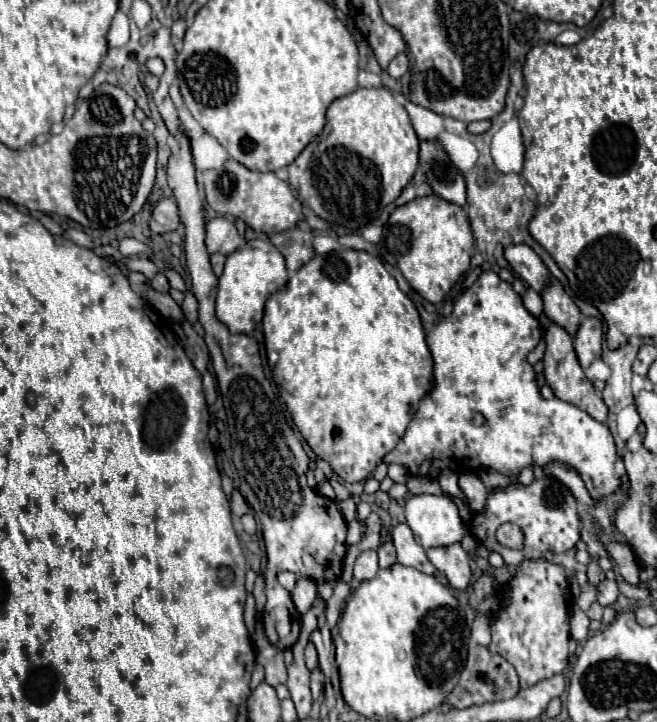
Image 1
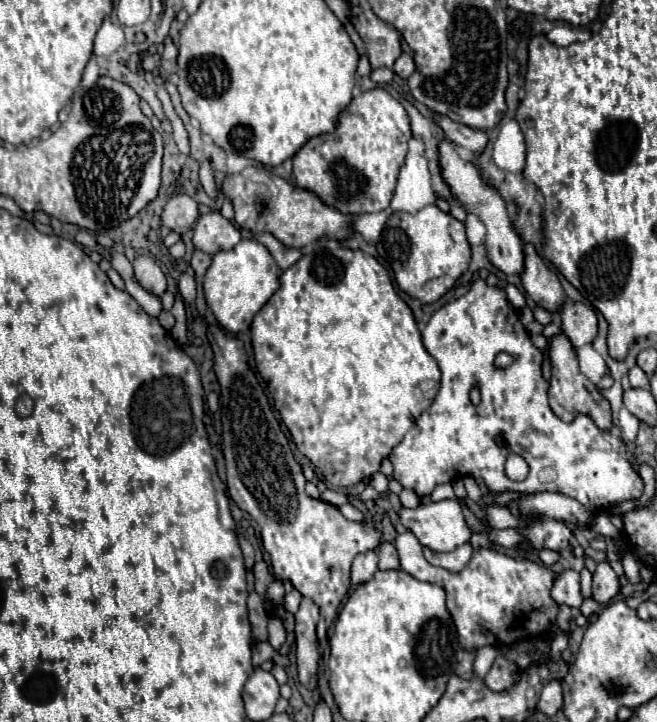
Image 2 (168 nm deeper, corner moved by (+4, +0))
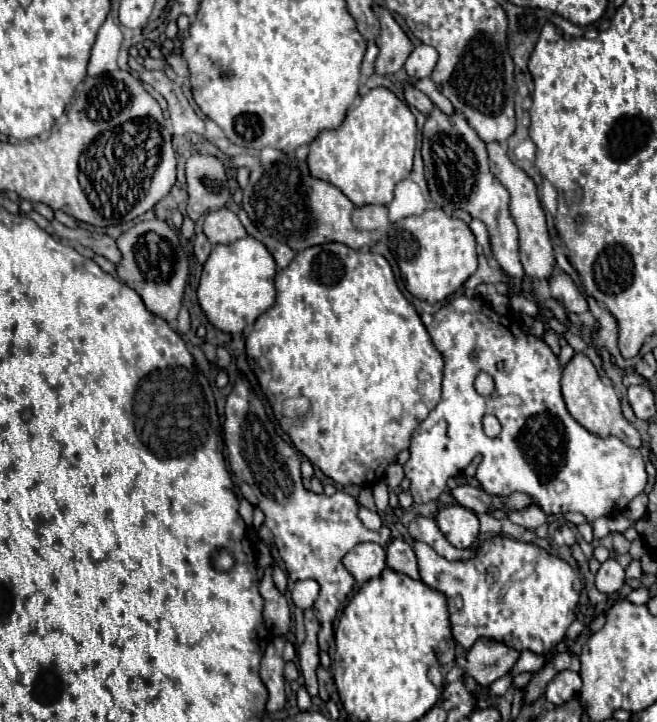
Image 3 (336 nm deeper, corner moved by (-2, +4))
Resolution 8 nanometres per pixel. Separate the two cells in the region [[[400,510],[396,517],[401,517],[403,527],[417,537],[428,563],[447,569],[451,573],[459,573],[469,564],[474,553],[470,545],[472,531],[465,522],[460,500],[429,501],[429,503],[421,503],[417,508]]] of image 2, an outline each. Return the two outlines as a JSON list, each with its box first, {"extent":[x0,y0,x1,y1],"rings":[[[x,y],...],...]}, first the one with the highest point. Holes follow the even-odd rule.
[{"extent":[396,500,472,552],"rings":[[[460,500],[429,501],[429,503],[421,503],[417,508],[400,510],[396,517],[401,517],[403,527],[417,537],[422,548],[428,547],[436,552],[450,552],[465,543],[470,543],[472,531],[465,522]]]},{"extent":[422,543,474,573],"rings":[[[465,543],[450,552],[436,552],[428,547],[422,548],[422,551],[428,563],[447,569],[451,573],[459,573],[463,570],[469,564],[474,553],[470,543]]]}]

